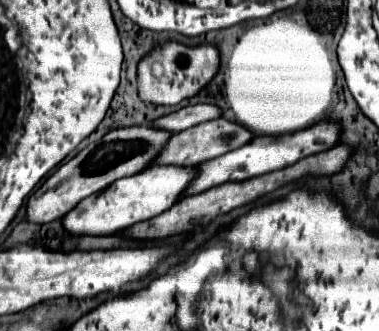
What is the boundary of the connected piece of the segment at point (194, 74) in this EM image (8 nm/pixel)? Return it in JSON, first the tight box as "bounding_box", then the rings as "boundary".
{"bounding_box":[137,40,219,106],"boundary":[[[165,40],[153,46],[137,62],[137,94],[143,102],[155,106],[175,106],[185,98],[197,96],[219,72],[219,48],[213,44],[185,46],[175,40]]]}

